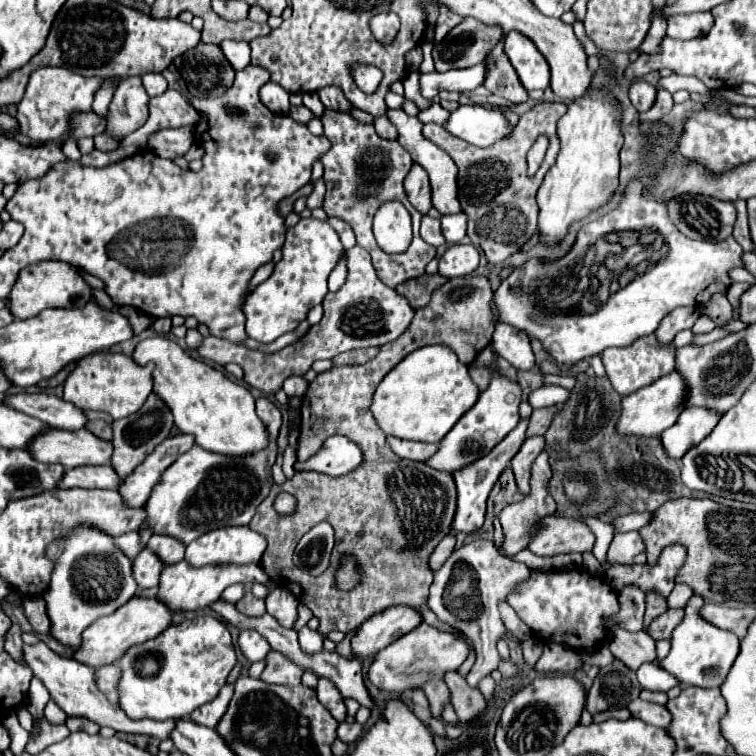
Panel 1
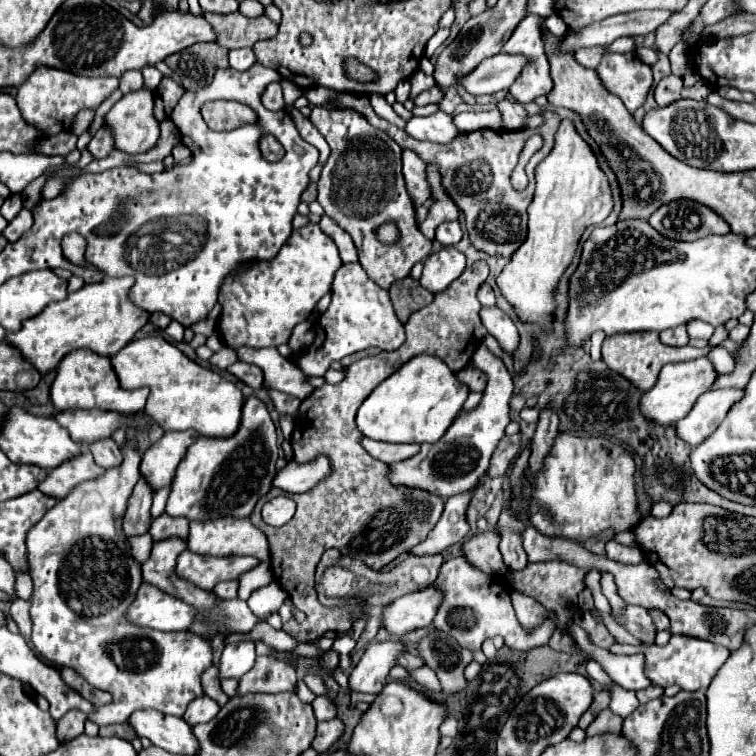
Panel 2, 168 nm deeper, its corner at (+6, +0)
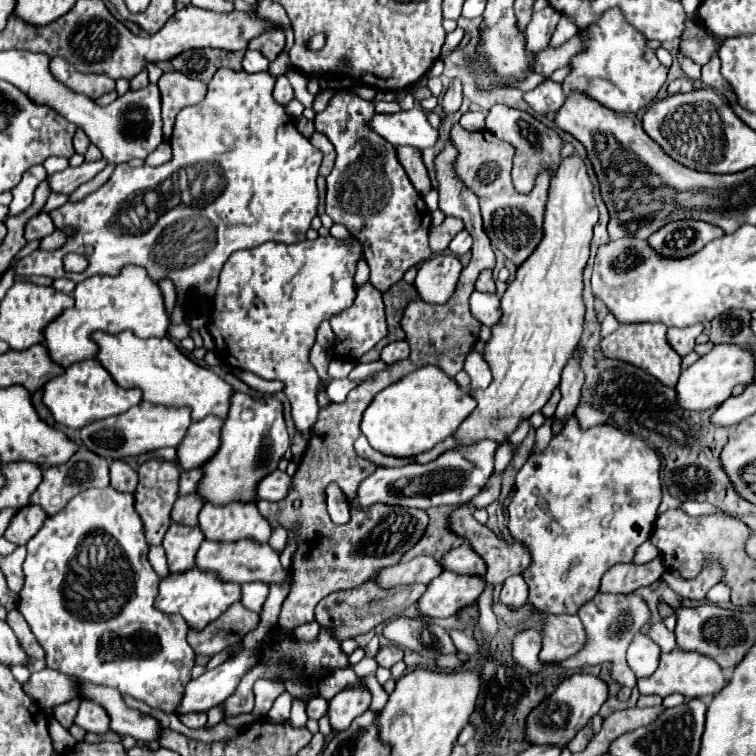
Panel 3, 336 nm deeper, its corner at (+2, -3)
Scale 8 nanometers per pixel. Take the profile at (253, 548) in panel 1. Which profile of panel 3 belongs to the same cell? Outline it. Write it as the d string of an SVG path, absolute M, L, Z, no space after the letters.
M235 501L231 505L203 505L199 513L199 527L209 541L239 541L255 539L267 543L271 537L271 523L259 513L257 503L243 505Z

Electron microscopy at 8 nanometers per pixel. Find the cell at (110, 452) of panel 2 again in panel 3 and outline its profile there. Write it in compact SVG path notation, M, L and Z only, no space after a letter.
M125 461L111 463L109 471L111 471L111 487L115 491L119 491L119 493L135 493L137 473Z

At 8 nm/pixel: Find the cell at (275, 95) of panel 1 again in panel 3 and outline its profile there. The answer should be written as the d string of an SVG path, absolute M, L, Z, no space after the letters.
M281 75L277 81L275 81L275 91L273 91L273 97L277 103L281 105L287 105L291 99L293 99L293 87L289 83L289 79L285 75Z

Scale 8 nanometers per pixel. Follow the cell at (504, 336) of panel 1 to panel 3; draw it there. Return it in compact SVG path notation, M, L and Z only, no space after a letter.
M473 291L471 299L471 313L475 319L487 327L493 327L501 319L501 307L499 307L499 295L497 293L479 293Z

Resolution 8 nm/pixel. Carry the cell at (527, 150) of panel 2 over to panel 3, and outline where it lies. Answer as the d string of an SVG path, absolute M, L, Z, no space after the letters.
M493 105L487 115L487 129L495 133L499 139L511 143L515 147L515 159L513 159L513 183L515 189L521 193L529 193L535 187L535 177L541 171L551 171L551 177L555 175L559 163L561 163L561 147L563 139L549 129L547 125L541 125L535 117L527 115L525 111L517 111L505 105Z

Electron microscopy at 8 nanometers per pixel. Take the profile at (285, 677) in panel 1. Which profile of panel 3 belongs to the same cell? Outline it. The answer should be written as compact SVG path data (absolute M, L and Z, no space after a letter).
M257 665L255 669L251 669L251 673L247 673L239 681L239 687L235 689L235 693L231 697L227 697L227 701L223 701L223 715L225 717L235 717L235 715L253 711L253 699L255 699L253 683L263 677L263 671L265 671L265 667Z

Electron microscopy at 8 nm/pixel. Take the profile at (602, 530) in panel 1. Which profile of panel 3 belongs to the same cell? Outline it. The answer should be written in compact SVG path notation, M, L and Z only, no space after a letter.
M637 635L627 651L627 663L637 679L649 677L659 665L661 649L647 635Z

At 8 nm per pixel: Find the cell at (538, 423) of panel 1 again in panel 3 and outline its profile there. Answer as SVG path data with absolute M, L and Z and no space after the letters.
M493 475L487 483L485 483L485 487L481 489L481 493L471 501L471 505L475 507L475 509L485 509L485 507L489 507L493 501L497 501L497 497L499 497L499 493L501 493L501 475Z

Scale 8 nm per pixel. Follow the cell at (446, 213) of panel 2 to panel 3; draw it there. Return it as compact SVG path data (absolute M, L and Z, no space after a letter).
M445 217L445 221L439 227L429 229L431 249L435 253L445 251L451 243L451 237L455 237L455 233L459 233L459 231L463 231L463 221L459 221L457 217Z

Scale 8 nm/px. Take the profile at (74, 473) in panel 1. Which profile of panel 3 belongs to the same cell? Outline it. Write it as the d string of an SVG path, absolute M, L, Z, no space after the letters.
M81 447L65 465L43 469L43 481L37 487L37 491L31 495L29 505L39 505L51 517L53 513L61 511L69 503L69 499L73 499L81 491L91 489L91 487L103 489L107 485L109 485L109 463L103 457L91 453L87 447Z

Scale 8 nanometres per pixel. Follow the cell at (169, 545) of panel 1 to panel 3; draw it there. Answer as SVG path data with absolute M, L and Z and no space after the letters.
M195 493L193 495L183 495L173 505L171 521L173 523L183 523L183 525L197 525L197 515L199 515L203 505L205 505L205 501L199 501L199 497L195 497Z

